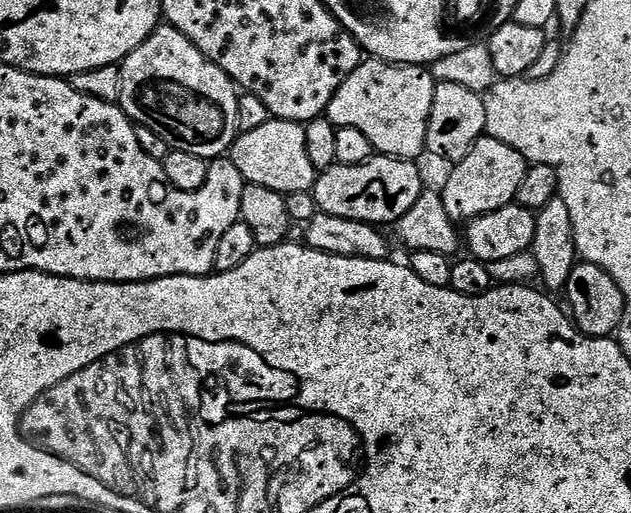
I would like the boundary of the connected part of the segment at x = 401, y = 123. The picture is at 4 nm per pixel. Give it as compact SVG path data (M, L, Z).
M363 60L345 84L337 88L325 117L336 128L359 129L380 155L415 160L419 153L427 150L427 125L436 85L426 65Z

